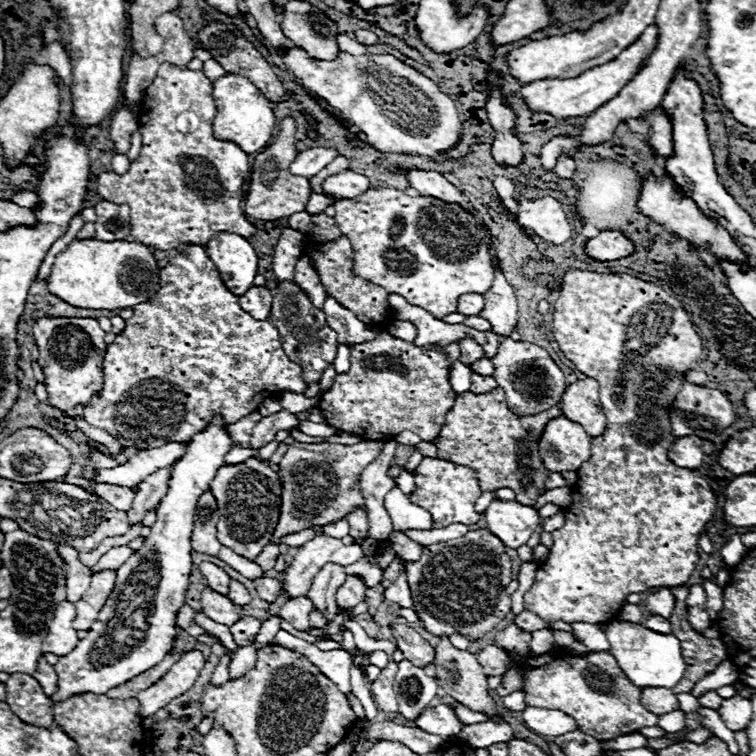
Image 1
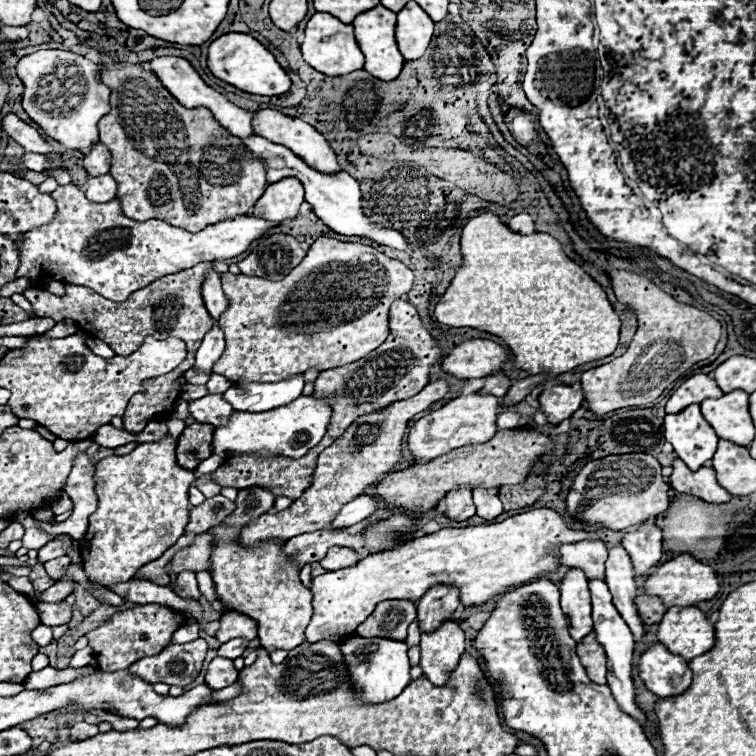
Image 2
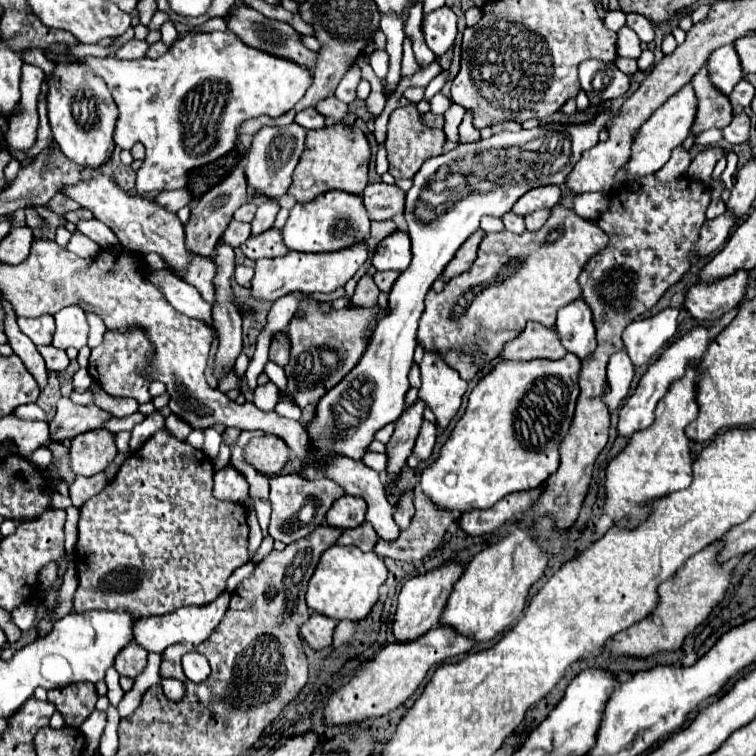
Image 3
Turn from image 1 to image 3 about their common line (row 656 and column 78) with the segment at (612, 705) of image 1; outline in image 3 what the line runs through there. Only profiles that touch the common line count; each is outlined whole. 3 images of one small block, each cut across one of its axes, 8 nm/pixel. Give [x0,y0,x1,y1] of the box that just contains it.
[74,428,248,618]

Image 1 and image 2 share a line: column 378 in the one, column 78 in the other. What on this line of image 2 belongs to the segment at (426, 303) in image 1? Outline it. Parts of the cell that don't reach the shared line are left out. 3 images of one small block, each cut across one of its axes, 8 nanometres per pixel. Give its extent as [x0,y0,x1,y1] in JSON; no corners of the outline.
[16,184,276,302]

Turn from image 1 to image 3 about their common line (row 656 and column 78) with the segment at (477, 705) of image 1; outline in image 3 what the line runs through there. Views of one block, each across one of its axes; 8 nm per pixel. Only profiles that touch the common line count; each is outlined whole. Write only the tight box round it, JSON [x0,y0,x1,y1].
[70,428,116,476]

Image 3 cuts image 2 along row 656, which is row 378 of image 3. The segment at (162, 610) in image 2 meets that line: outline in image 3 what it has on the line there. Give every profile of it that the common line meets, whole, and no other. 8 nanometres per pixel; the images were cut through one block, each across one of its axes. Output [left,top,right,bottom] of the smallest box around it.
[90,328,152,404]

